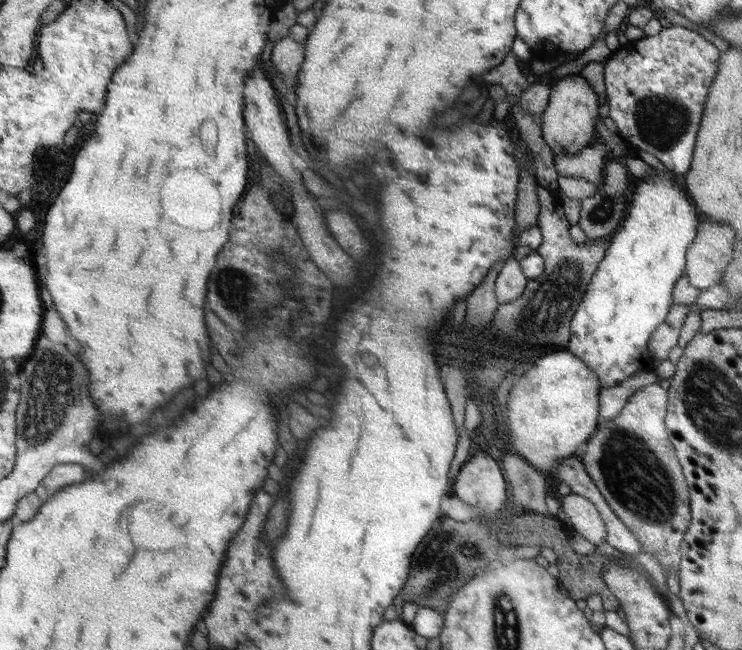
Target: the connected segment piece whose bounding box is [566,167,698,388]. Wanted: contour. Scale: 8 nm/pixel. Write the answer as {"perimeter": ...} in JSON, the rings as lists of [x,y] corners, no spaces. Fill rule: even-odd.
{"perimeter":[[[651,167],[651,172],[644,178],[634,178],[634,184],[632,184],[632,194],[630,194],[628,200],[628,210],[626,210],[626,216],[624,216],[620,228],[609,238],[609,250],[605,256],[605,260],[601,261],[601,264],[597,266],[597,272],[594,273],[589,289],[585,293],[585,298],[581,302],[579,310],[574,313],[572,321],[572,337],[569,339],[569,345],[566,350],[570,354],[576,356],[578,359],[584,360],[593,372],[598,374],[598,378],[601,380],[601,388],[614,388],[620,380],[626,380],[630,378],[632,374],[638,372],[652,372],[655,371],[656,363],[653,360],[650,353],[649,340],[656,333],[658,326],[662,325],[662,322],[666,321],[669,317],[669,311],[674,304],[673,290],[676,288],[677,281],[680,280],[682,272],[684,272],[684,266],[686,266],[686,250],[688,246],[692,244],[692,241],[696,238],[696,226],[698,226],[698,216],[696,216],[696,206],[692,206],[690,198],[686,196],[686,192],[674,184],[674,180],[670,180],[666,174],[658,172],[657,168]]]}

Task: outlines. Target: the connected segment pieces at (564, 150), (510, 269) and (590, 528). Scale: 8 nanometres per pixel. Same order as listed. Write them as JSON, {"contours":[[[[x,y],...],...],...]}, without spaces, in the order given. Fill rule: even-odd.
{"contours":[[[[570,75],[558,81],[556,86],[552,86],[549,103],[547,104],[544,114],[542,115],[542,136],[546,144],[551,148],[556,157],[574,156],[576,152],[580,152],[582,148],[589,147],[596,134],[594,126],[596,126],[596,118],[598,118],[598,96],[592,91],[590,84],[586,82],[586,78],[580,75]]],[[[511,257],[504,262],[504,266],[495,279],[495,295],[499,305],[510,303],[522,296],[529,280],[520,263]]],[[[569,493],[560,500],[564,513],[569,515],[573,529],[588,542],[600,545],[606,542],[606,523],[600,515],[600,511],[588,498]]]]}

